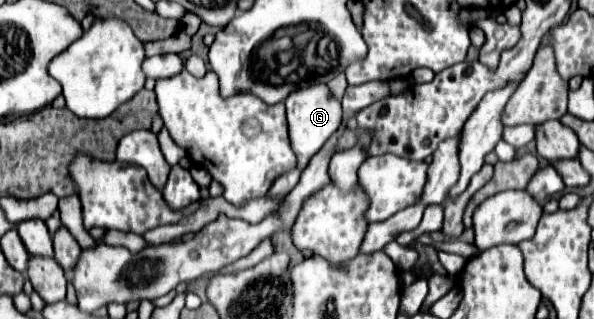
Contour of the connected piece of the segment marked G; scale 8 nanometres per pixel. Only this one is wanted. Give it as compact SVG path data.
M312 85L312 87L304 87L302 91L294 91L286 99L286 113L288 113L288 127L290 127L290 143L292 143L292 149L296 153L296 167L290 169L288 173L280 175L274 181L274 185L268 191L270 197L286 195L294 189L294 185L298 183L300 173L304 171L308 161L324 147L324 143L340 129L340 123L342 123L340 101L330 95L326 85Z

